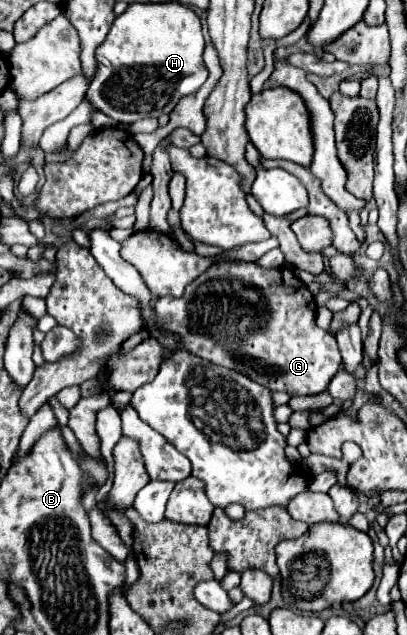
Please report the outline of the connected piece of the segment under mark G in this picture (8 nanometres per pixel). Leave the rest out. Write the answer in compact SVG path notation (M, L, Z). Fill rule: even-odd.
M217 262L193 280L181 298L157 298L155 316L159 326L181 336L181 342L189 352L223 368L245 372L251 380L269 386L271 392L283 390L289 396L325 392L329 380L341 368L341 354L335 336L321 330L315 322L317 304L313 294L301 278L287 268L261 268L255 262ZM233 286L253 286L255 296L233 294ZM253 302L265 302L267 310L259 310Z

